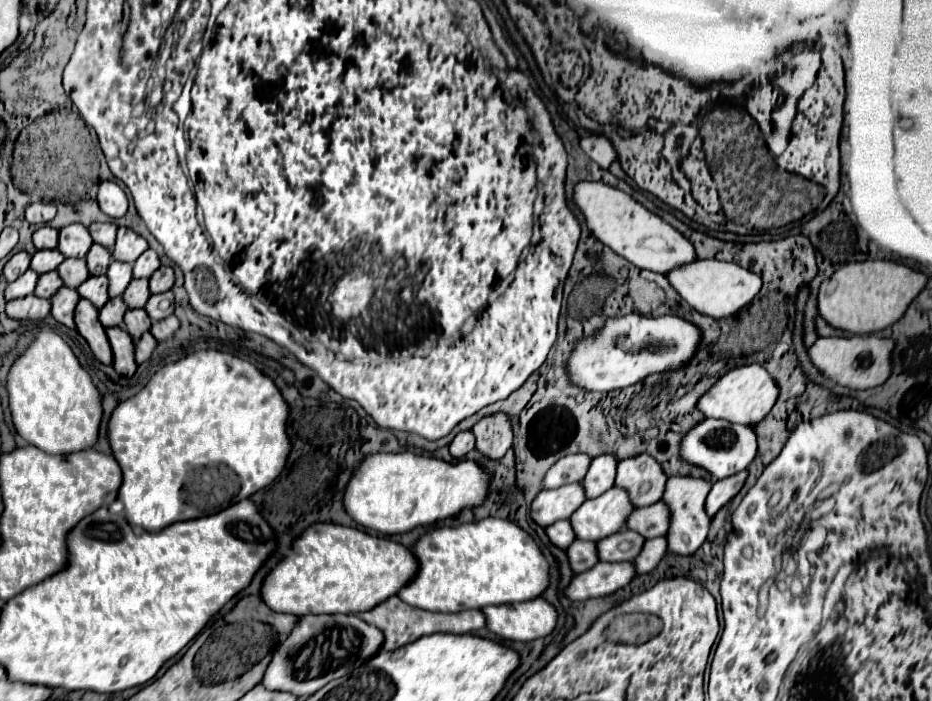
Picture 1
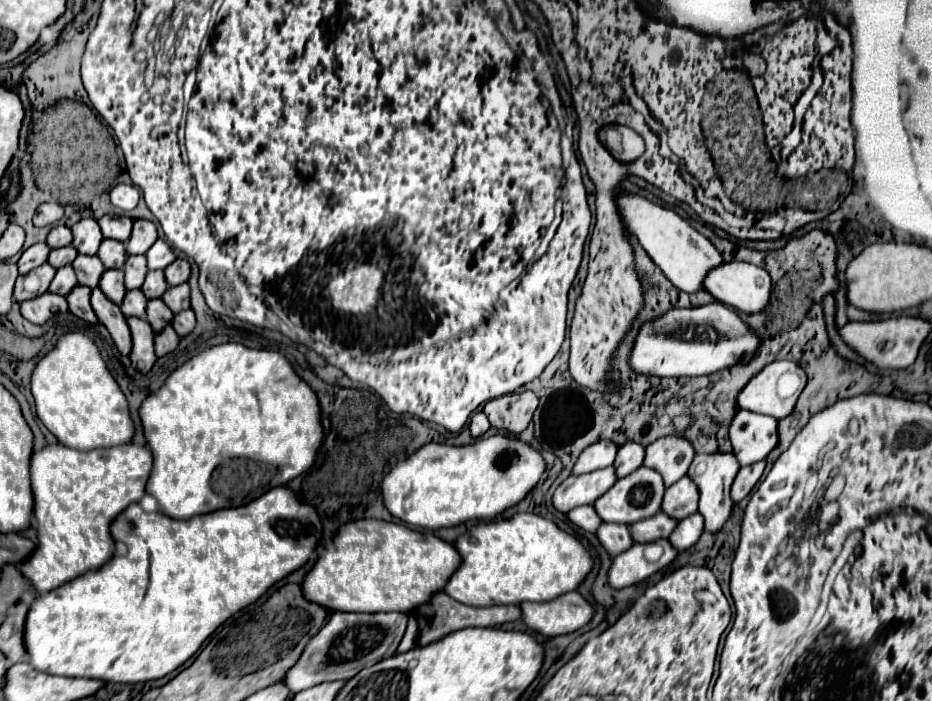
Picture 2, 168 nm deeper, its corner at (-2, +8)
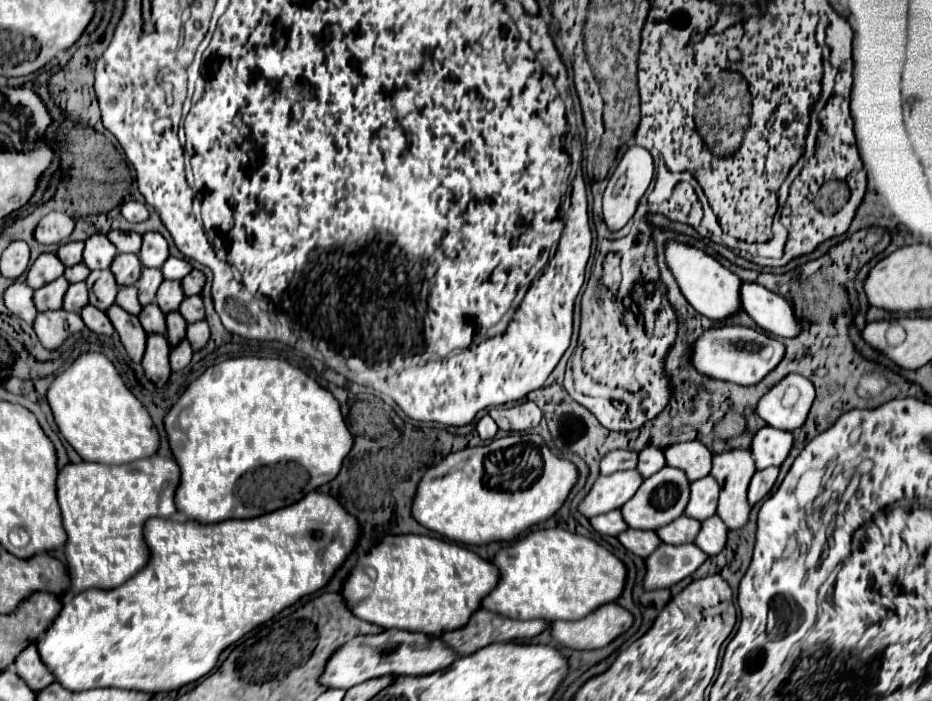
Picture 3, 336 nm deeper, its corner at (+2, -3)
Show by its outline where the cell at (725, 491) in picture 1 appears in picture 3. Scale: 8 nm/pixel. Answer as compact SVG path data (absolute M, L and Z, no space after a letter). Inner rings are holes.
M779 468L759 470L749 484L749 504L757 504L759 500L763 500L773 490L777 476L779 476Z

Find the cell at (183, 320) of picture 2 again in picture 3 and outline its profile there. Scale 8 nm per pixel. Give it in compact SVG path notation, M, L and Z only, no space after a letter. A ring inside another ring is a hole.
M205 320L187 326L187 340L191 342L195 352L201 350L209 342L209 336L211 336L211 330L209 330L209 324Z

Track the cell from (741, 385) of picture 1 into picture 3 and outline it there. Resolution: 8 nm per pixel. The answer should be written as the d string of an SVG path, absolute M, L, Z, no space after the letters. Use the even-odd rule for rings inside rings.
M789 374L761 398L757 414L769 426L793 432L805 424L813 400L815 388L811 380L799 374Z

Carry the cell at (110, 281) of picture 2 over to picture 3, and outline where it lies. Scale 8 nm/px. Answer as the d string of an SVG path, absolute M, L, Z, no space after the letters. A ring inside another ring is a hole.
M127 286L127 288L121 288L119 294L117 294L117 304L127 310L129 314L139 314L141 312L141 302L137 300L137 286Z

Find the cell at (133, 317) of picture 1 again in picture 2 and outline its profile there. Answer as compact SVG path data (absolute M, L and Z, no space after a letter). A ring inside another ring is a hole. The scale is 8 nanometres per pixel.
M151 299L147 305L147 321L153 327L155 333L159 333L169 321L171 321L173 313L171 309L161 301L161 299Z

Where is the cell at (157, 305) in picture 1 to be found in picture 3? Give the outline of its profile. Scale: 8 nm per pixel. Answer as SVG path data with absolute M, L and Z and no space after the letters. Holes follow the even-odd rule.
M191 296L191 298L185 298L179 312L185 316L185 320L191 324L191 322L199 322L199 320L205 320L205 304L203 304L203 298L201 296Z

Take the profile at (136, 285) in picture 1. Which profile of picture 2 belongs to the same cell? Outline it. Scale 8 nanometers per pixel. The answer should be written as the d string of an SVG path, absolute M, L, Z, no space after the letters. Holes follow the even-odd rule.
M149 271L147 277L145 277L145 285L141 287L141 291L145 293L145 297L157 299L157 297L161 297L165 293L167 287L169 285L167 285L167 281L163 277L163 271Z

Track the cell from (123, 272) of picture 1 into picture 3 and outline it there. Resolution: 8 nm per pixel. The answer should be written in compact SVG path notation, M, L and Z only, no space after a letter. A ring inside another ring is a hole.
M145 268L139 282L135 284L137 290L139 290L139 300L141 304L153 304L155 302L155 294L157 294L157 288L161 286L165 278L161 276L161 270L159 268Z

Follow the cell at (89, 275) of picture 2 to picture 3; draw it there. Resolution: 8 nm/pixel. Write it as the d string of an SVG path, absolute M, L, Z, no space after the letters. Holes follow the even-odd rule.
M111 270L91 272L87 278L87 288L89 288L89 304L97 306L99 310L107 310L115 304L119 284L115 282Z

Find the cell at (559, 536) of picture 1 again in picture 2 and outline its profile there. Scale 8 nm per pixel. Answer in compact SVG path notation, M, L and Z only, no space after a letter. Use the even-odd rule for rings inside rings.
M583 505L583 507L573 509L573 511L567 515L567 519L569 519L573 525L577 525L579 529L587 531L587 533L595 533L597 527L601 525L601 519L597 517L597 513L595 513L595 509L593 509L591 505Z

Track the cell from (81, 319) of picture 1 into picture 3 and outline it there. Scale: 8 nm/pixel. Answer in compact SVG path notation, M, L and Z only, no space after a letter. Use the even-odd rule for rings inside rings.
M111 306L107 310L127 354L131 356L133 362L141 362L143 360L143 354L145 354L145 336L147 332L141 328L141 322L137 320L137 316L125 312L123 308L119 306Z

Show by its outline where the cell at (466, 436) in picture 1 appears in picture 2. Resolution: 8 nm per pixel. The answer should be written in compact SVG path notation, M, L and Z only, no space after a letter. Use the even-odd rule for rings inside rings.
M475 413L471 423L469 423L469 431L471 431L471 437L473 439L479 439L483 437L483 433L489 429L489 421L485 417L485 413Z

